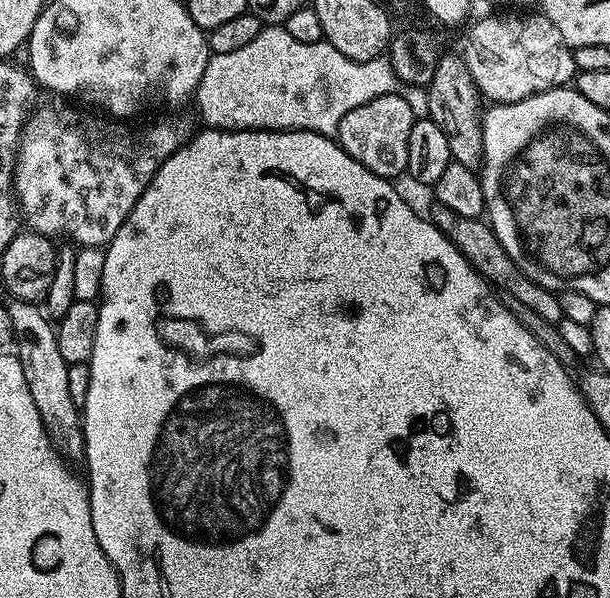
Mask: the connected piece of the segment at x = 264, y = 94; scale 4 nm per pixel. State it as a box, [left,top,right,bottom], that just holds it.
[196,26,400,137]

